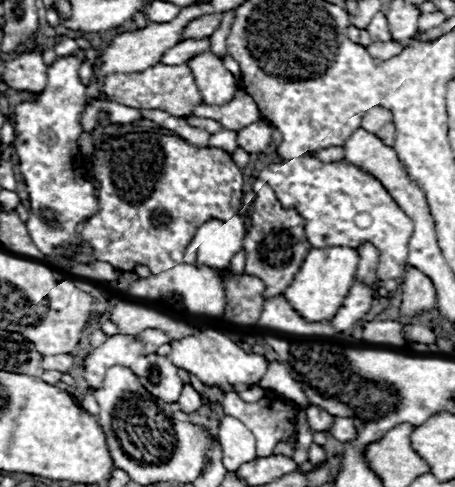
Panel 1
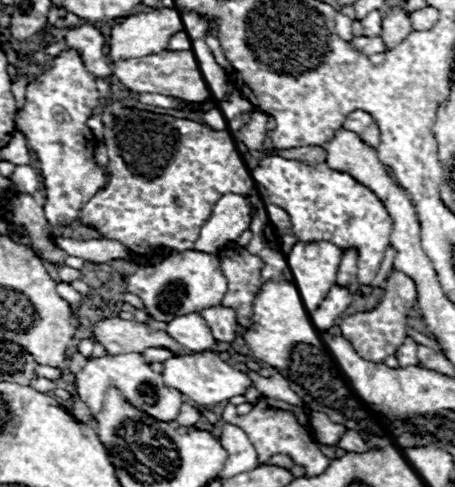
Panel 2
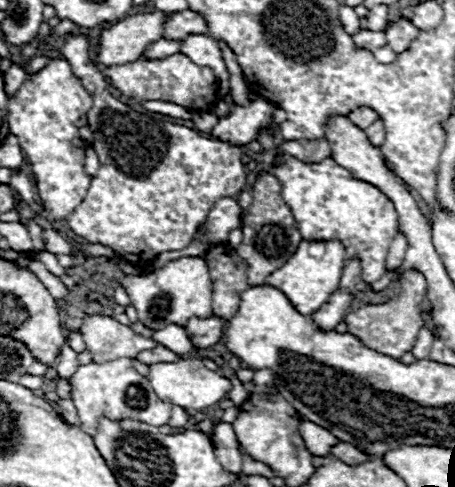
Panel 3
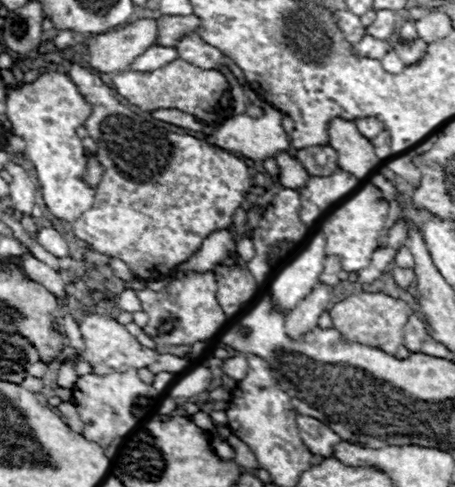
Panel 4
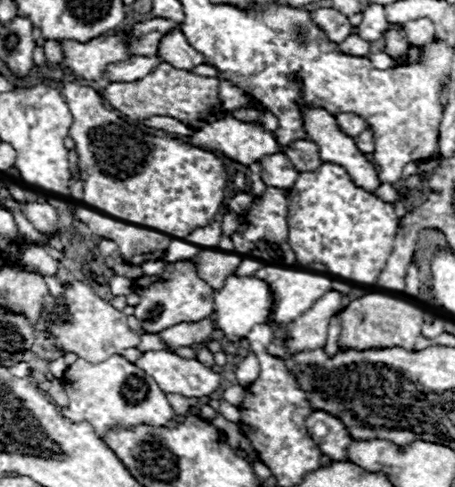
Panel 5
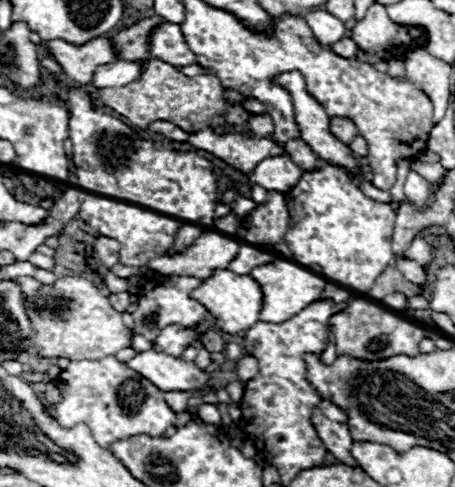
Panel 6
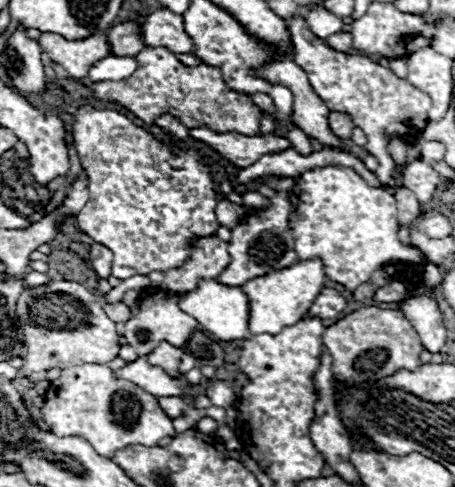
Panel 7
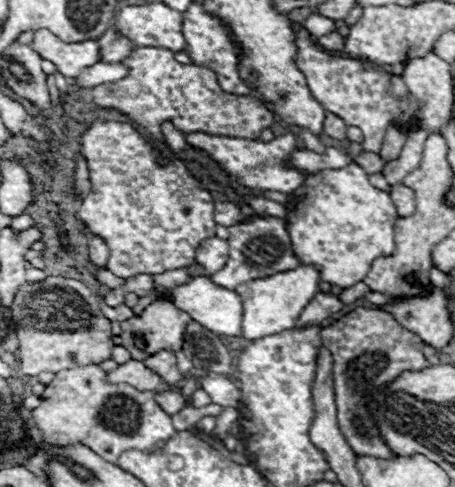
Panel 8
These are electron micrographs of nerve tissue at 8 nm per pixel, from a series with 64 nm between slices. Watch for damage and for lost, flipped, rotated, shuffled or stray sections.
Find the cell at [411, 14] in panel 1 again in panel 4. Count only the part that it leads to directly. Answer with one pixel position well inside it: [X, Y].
[408, 54]

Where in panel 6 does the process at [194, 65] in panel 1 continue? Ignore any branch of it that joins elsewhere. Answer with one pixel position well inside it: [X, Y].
[166, 43]

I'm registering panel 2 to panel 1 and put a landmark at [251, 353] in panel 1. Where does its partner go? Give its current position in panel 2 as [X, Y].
[251, 371]

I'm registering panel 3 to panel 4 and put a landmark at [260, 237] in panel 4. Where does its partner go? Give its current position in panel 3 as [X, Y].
[246, 224]

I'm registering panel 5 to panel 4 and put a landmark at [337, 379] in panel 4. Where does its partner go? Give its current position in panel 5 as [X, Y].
[348, 376]

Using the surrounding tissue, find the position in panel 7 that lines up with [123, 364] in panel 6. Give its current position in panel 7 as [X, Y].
[120, 372]

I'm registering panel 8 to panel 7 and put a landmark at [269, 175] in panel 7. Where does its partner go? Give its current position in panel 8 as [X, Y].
[269, 175]

